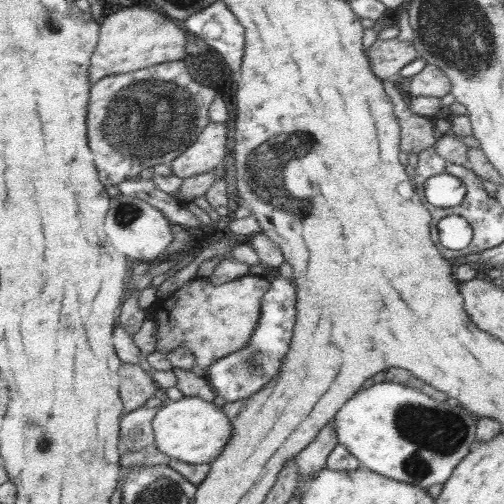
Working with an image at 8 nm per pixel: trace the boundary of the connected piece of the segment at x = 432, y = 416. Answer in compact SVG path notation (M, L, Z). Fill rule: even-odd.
M392 382L374 383L368 389L360 389L346 400L346 404L332 418L338 443L346 447L362 466L385 478L401 481L422 489L445 484L460 460L470 452L476 438L476 417L462 405L450 406L446 401L430 400L426 393L416 392L402 384Z

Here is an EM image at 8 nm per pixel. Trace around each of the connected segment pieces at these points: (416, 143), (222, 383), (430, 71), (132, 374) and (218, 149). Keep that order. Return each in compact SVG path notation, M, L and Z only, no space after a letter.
M398 78L384 79L383 87L393 104L393 111L401 128L400 148L406 154L418 154L434 146L439 134L434 119L408 110L408 104L397 90Z
M282 277L270 283L269 289L262 296L260 319L254 326L250 341L245 348L230 353L212 363L205 372L209 375L210 384L217 396L222 396L225 402L236 402L242 398L250 398L260 392L274 376L278 376L282 361L290 351L293 328L296 324L296 287L291 280Z
M427 64L420 73L412 76L410 82L412 97L434 96L434 98L441 99L450 92L451 88L450 78L440 68L432 64Z
M122 363L118 374L121 378L119 395L125 412L144 407L146 400L154 397L154 393L159 389L152 377L138 364Z
M210 121L190 145L171 163L172 174L188 178L223 165L228 154L228 128L225 122Z

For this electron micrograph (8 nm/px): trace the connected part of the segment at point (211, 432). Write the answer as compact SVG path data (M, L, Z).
M186 396L164 403L152 419L152 428L158 450L186 464L210 464L220 455L232 435L232 426L223 408L198 396Z

